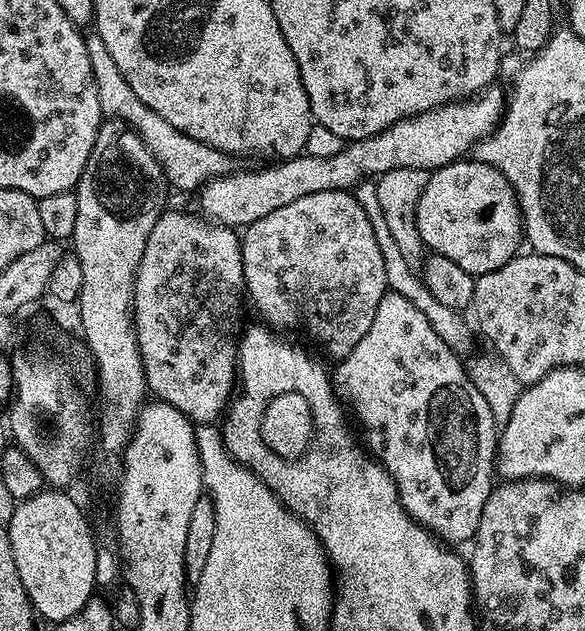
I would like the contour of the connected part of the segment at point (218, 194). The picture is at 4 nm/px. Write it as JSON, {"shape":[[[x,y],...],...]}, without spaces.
{"shape":[[[493,83],[487,89],[480,90],[475,97],[453,101],[451,105],[439,105],[417,117],[408,117],[390,126],[378,135],[370,135],[361,141],[349,141],[338,155],[329,157],[310,157],[301,155],[289,157],[279,163],[272,163],[269,169],[244,169],[241,173],[231,171],[223,177],[215,177],[212,181],[201,185],[198,190],[200,196],[199,212],[218,225],[229,227],[247,227],[258,219],[270,215],[270,211],[278,211],[278,207],[286,207],[286,203],[294,203],[294,199],[302,199],[302,195],[314,195],[314,191],[334,191],[335,189],[355,190],[362,180],[375,179],[381,173],[395,169],[425,169],[431,171],[440,169],[444,165],[451,165],[465,155],[475,150],[476,144],[489,137],[497,125],[500,124],[506,108],[506,93],[499,89],[499,84]]]}

